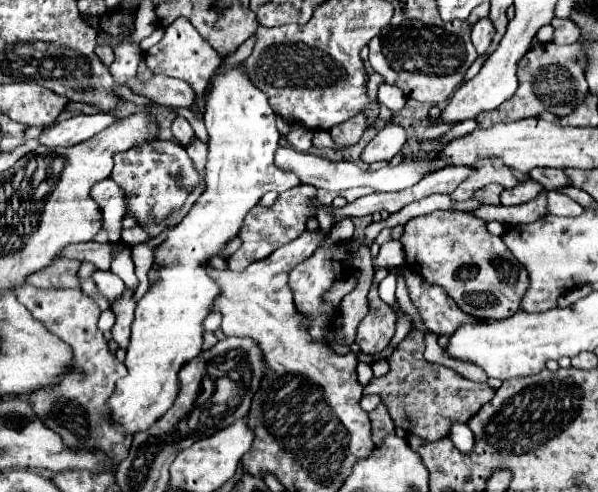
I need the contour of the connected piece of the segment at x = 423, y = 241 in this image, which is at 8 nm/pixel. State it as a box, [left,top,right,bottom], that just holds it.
[402,211,530,319]

